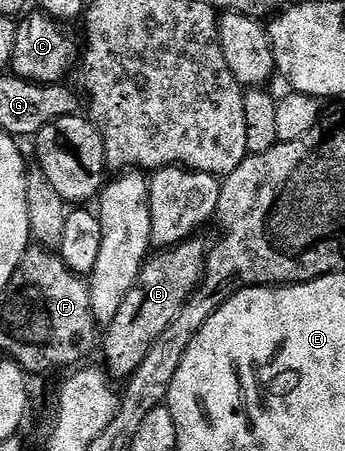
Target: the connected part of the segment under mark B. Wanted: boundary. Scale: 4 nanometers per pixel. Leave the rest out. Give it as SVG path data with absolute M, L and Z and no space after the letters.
M198 240L181 241L178 245L171 245L168 249L147 256L142 262L136 283L128 295L124 295L124 303L120 303L116 319L105 326L100 341L100 349L102 345L102 353L106 356L104 368L111 378L128 379L136 367L144 363L144 355L152 351L152 343L156 343L156 339L168 331L172 319L176 319L178 312L186 306L186 300L201 285L202 275L206 271L208 245Z

